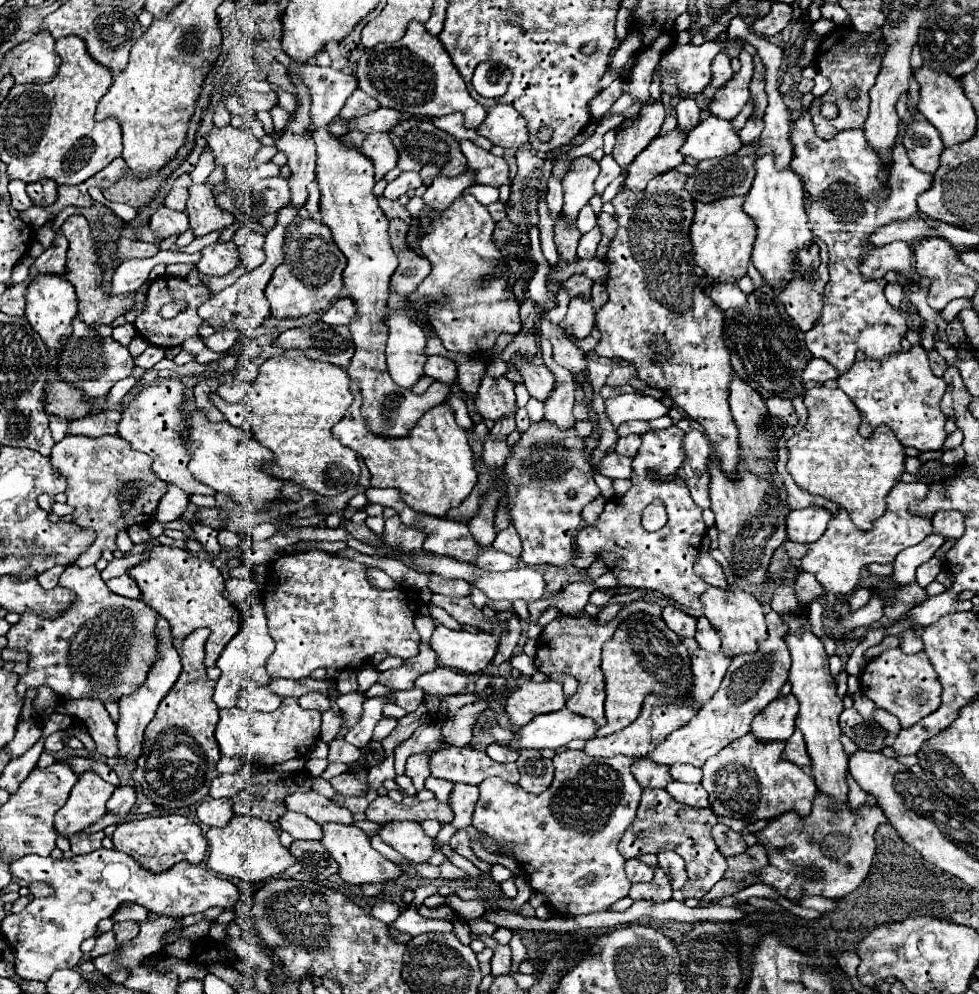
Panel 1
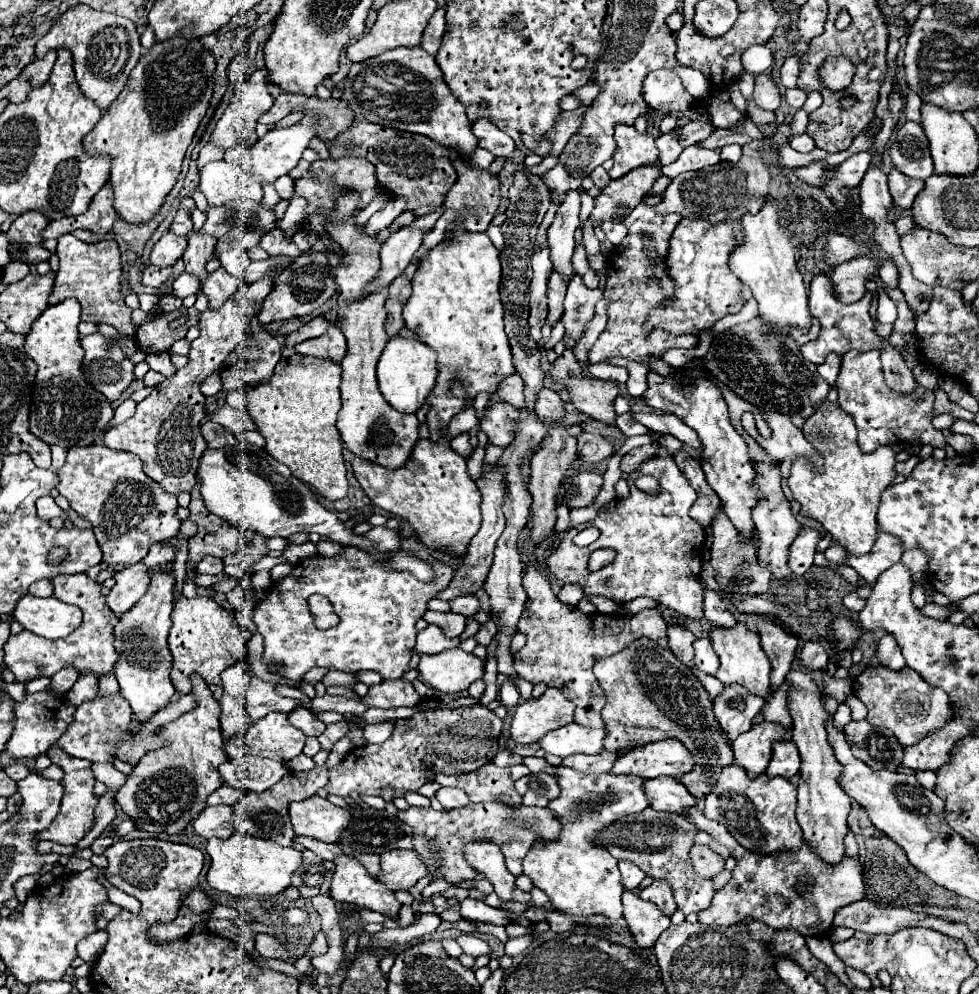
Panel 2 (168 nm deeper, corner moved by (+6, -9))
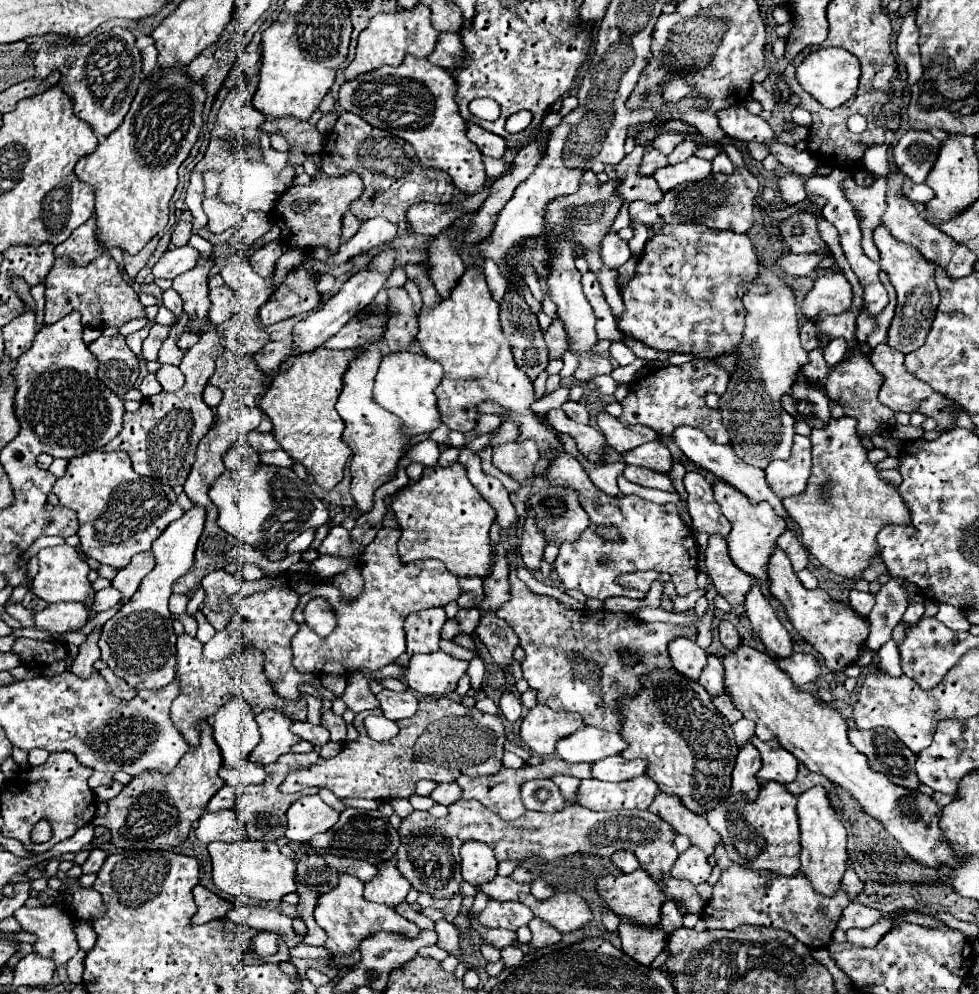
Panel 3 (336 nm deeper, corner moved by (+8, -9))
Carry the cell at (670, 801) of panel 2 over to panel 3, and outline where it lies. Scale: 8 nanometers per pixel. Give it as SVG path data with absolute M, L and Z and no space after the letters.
M657 794L649 806L649 812L657 814L661 820L665 820L677 834L687 836L691 840L691 844L701 848L707 856L711 856L715 852L717 844L721 844L721 836L709 826L707 818L687 812L685 806L675 796Z

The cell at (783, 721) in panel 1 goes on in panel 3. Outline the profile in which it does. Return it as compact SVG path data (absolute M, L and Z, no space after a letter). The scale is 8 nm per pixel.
M747 742L747 746L739 750L729 794L743 794L747 800L755 800L759 794L759 784L755 774L759 772L759 768L761 768L759 752L751 742Z

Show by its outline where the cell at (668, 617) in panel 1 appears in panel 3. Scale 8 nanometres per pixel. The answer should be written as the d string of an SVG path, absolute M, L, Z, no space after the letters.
M677 638L669 644L671 666L689 680L699 680L701 670L707 664L707 652L687 638Z

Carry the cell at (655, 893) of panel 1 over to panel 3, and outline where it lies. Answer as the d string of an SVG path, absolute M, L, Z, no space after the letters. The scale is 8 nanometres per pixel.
M621 920L619 936L623 942L621 950L641 966L649 966L667 944L663 928L657 928L657 932L639 932L639 928L633 928L633 924L625 920Z

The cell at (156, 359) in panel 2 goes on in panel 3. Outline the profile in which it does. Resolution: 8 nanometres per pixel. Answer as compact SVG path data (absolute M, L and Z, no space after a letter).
M165 364L165 366L157 372L157 380L159 380L163 392L177 392L177 390L181 390L183 384L185 384L185 378L183 378L181 370L179 370L177 366L169 366L169 364Z

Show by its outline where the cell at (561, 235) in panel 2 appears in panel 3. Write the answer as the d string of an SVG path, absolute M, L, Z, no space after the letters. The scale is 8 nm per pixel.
M551 238L549 242L551 242L551 248L553 248L553 260L551 260L551 274L547 278L547 286L549 286L551 300L557 304L557 314L563 320L571 352L579 356L579 366L577 366L573 376L583 384L583 382L589 382L595 376L609 374L613 370L613 366L611 366L609 358L597 356L595 350L593 350L593 346L599 340L597 332L595 332L595 314L593 314L593 308L587 302L583 288L581 288L581 272L575 268L573 244L569 244L569 240L561 240L561 238Z

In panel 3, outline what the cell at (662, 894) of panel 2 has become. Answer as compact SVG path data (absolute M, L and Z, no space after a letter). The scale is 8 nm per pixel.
M673 902L665 904L665 908L661 908L661 926L665 928L667 934L671 934L683 926L683 916L679 914L679 910Z

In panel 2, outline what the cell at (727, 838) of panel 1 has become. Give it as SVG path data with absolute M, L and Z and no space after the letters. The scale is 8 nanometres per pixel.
M693 846L691 848L691 860L695 864L695 870L701 874L701 876L717 876L719 872L723 872L725 868L725 858L719 856L717 852L713 852L709 846Z

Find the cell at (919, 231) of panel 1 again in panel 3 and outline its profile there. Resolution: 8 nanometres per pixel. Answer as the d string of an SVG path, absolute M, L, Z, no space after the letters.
M783 254L775 258L775 264L789 276L809 276L821 258L821 254Z

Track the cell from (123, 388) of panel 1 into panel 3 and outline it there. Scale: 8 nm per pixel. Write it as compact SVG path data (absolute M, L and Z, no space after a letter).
M207 384L205 390L203 390L203 400L209 408L215 408L221 402L221 390L217 390L217 386Z

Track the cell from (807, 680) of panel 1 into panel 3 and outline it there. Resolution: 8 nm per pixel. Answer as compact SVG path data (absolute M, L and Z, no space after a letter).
M821 786L811 788L799 796L797 814L801 824L801 872L811 880L815 892L823 896L833 896L839 890L841 878L847 870L845 826L841 824L837 812L831 808L827 792Z

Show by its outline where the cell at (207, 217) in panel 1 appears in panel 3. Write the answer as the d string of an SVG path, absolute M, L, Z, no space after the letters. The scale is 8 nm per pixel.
M199 258L197 268L177 276L173 280L173 290L183 300L183 310L189 318L185 324L185 332L205 334L213 330L213 324L207 322L207 312L211 308L209 300L209 286L207 286L207 272L213 266L213 260Z

